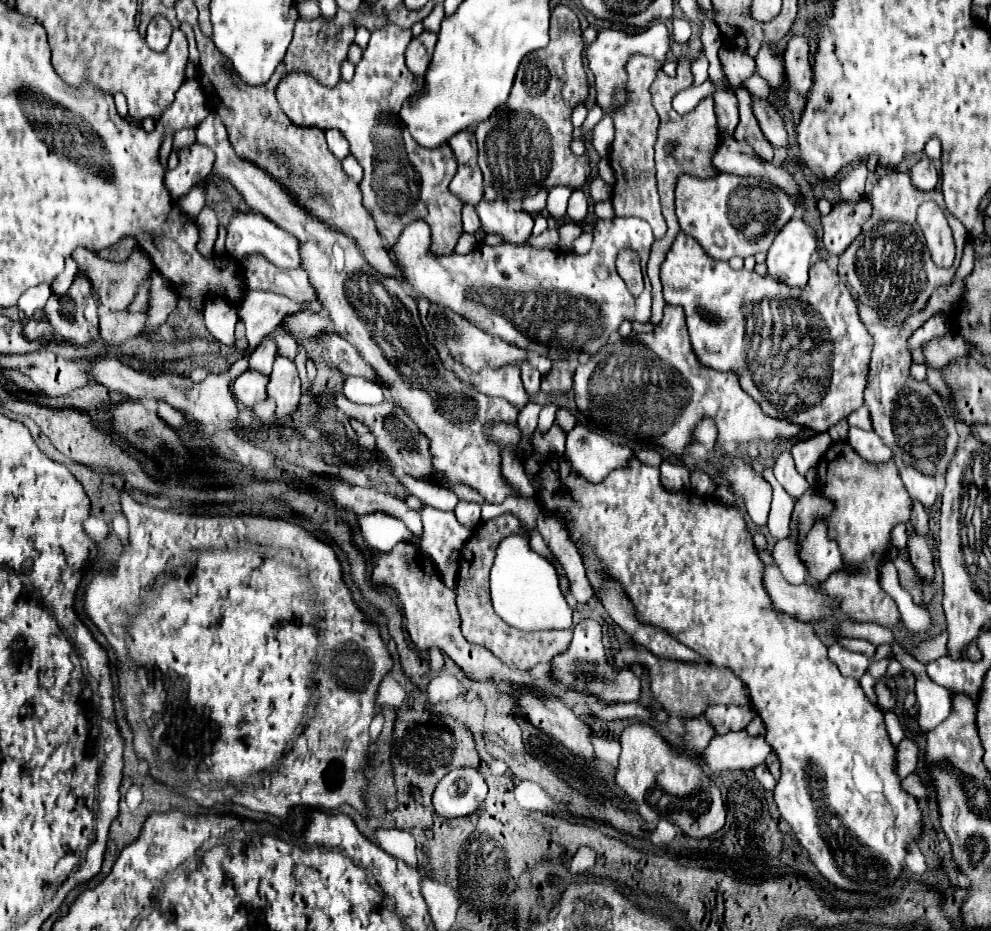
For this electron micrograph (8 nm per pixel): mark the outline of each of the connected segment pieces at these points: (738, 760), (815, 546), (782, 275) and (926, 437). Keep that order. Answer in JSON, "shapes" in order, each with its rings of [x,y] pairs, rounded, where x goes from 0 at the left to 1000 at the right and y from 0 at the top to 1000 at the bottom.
{"shapes":[[[[753,784],[720,791],[706,810],[716,829],[753,827],[769,821],[777,810],[777,801],[769,791],[757,791]]],[[[823,561],[819,565],[813,580],[807,584],[807,599],[825,625],[834,623],[838,614],[852,610],[846,584],[834,574],[834,561]]],[[[799,234],[783,251],[775,269],[775,294],[785,303],[793,303],[795,307],[811,307],[815,303],[817,275],[821,269],[823,251],[811,236]]],[[[979,260],[977,266],[973,269],[971,284],[965,292],[965,301],[963,301],[961,309],[949,309],[949,314],[942,314],[940,322],[936,322],[936,331],[928,333],[924,339],[918,339],[912,348],[898,350],[898,352],[884,348],[882,378],[880,378],[880,389],[878,389],[876,412],[872,419],[872,430],[878,438],[882,464],[902,485],[902,490],[908,483],[912,483],[914,490],[920,490],[920,494],[924,494],[932,488],[945,496],[945,494],[961,494],[965,488],[967,473],[969,473],[967,464],[965,464],[965,453],[961,451],[951,425],[947,421],[942,421],[936,415],[936,410],[924,410],[916,404],[916,397],[920,393],[920,382],[914,374],[914,365],[940,337],[959,335],[959,331],[965,327],[965,322],[969,322],[973,299],[981,292],[981,286],[983,286],[983,269],[981,269],[981,260]]]]}

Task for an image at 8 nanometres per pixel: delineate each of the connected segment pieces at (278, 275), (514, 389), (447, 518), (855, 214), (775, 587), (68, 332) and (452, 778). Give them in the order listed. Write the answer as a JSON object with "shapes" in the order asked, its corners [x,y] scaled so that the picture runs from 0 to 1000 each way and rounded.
{"shapes":[[[[242,281],[250,311],[268,311],[289,318],[301,327],[315,322],[317,314],[305,288],[282,289],[271,281]]],[[[515,391],[509,395],[488,395],[484,402],[478,402],[470,395],[474,410],[484,417],[484,421],[492,425],[505,425],[513,430],[521,440],[527,440],[533,434],[533,423],[529,421],[529,412],[525,406],[525,395]]],[[[432,541],[426,544],[424,554],[426,554],[424,589],[440,604],[448,627],[452,627],[452,632],[460,632],[460,608],[452,606],[452,597],[456,591],[468,586],[468,580],[472,580],[476,569],[462,563],[458,550],[446,550]]],[[[866,215],[862,219],[858,217],[844,217],[840,221],[840,228],[836,232],[829,232],[829,245],[831,245],[831,264],[840,273],[852,271],[856,262],[868,251],[870,243],[880,230],[880,221],[876,215]]],[[[771,606],[769,623],[779,649],[785,655],[803,662],[805,666],[811,668],[831,666],[834,662],[838,662],[836,653],[842,651],[842,644],[829,640],[829,636],[817,627],[807,627],[807,629],[795,627],[783,606]]],[[[77,299],[71,311],[59,320],[52,318],[46,327],[46,339],[52,346],[57,359],[67,363],[75,372],[87,372],[93,363],[99,363],[99,337],[97,322],[93,318],[93,307],[87,299]]],[[[462,825],[452,829],[440,844],[436,864],[446,879],[466,879],[484,868],[492,844],[482,827]]]]}

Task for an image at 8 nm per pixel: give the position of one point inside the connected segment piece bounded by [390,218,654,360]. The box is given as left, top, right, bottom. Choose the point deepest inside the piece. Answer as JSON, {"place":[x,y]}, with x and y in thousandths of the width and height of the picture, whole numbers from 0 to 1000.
{"place":[516,313]}

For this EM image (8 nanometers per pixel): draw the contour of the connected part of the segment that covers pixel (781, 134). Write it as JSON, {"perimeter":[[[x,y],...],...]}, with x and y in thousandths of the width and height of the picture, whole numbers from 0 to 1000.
{"perimeter":[[[759,103],[759,118],[761,118],[761,125],[765,127],[767,137],[769,137],[771,146],[775,148],[775,153],[779,157],[793,159],[795,157],[795,148],[793,148],[791,131],[785,125],[785,120],[775,112],[775,107],[769,107],[765,103]]]}

